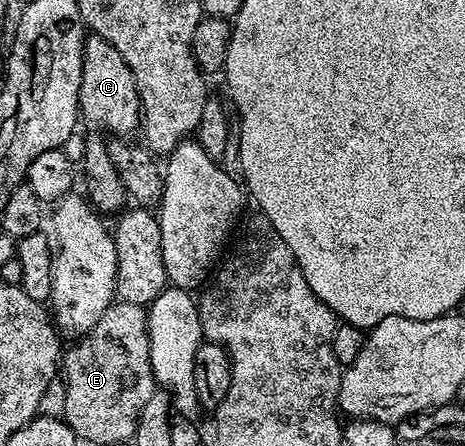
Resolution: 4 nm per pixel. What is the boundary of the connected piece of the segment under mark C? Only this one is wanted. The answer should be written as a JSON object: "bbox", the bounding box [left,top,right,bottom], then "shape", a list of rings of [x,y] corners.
{"bbox":[79,34,141,212],"shape":[[[88,34],[83,49],[83,72],[81,73],[79,113],[82,126],[88,127],[85,143],[85,153],[81,168],[87,174],[86,198],[96,212],[118,212],[124,206],[125,190],[122,179],[107,152],[108,140],[103,140],[103,131],[108,131],[111,137],[123,137],[126,131],[140,126],[141,112],[139,109],[139,94],[133,73],[129,65],[125,65],[125,57],[109,45],[100,35]]]}

